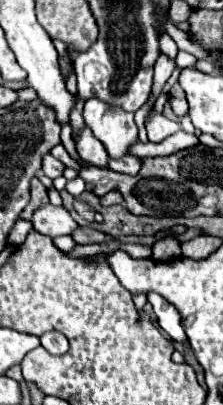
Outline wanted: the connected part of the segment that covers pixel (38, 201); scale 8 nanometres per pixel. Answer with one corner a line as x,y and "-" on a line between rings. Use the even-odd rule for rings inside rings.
32,179
32,191
30,191
30,201
28,201
28,207
20,213
20,219
30,219
32,217
32,213
38,209
38,207
42,207
42,205
46,205
48,203
48,191
46,191
46,187
38,181
38,179

